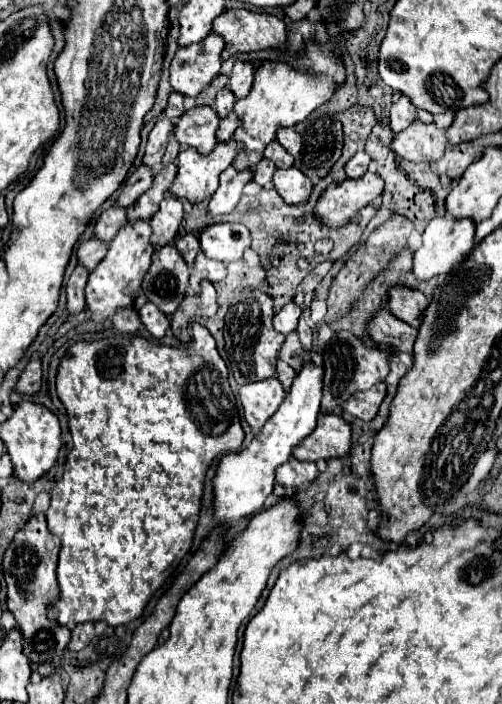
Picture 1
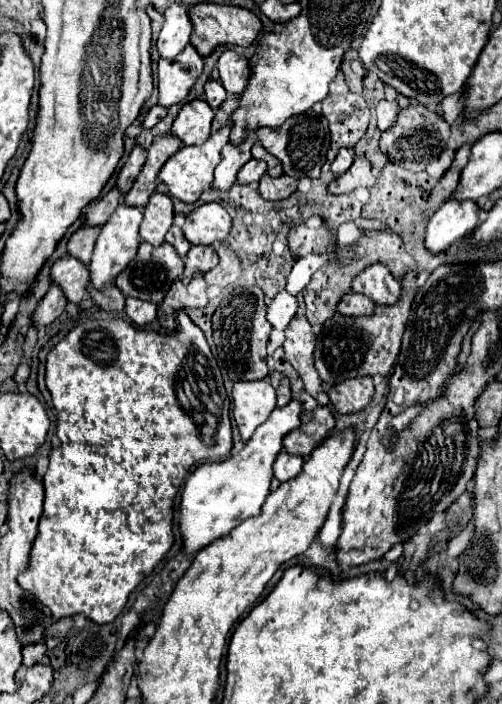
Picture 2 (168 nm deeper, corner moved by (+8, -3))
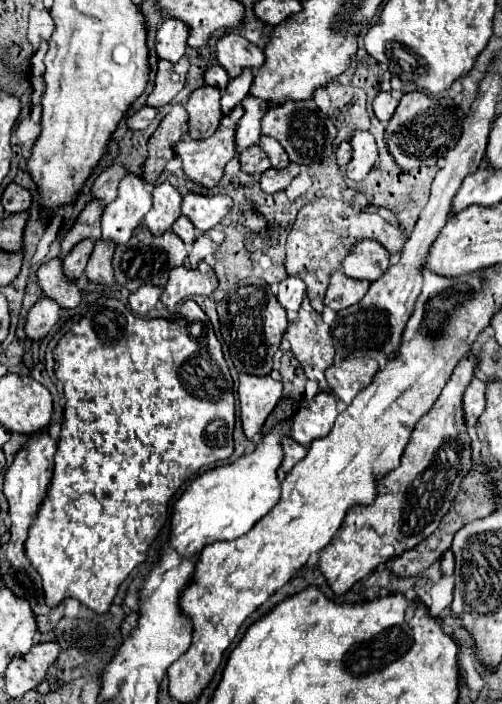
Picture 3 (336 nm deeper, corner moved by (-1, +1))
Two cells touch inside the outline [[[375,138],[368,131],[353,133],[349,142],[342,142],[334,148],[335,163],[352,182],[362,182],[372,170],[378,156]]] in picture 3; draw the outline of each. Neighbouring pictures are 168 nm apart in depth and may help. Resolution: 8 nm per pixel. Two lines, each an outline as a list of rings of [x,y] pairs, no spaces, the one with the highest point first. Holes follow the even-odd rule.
[[[368,131],[353,133],[352,139],[349,142],[353,149],[352,159],[349,160],[347,169],[344,172],[352,182],[359,183],[372,170],[372,166],[375,165],[379,158],[379,151],[375,138]]]
[[[342,142],[339,146],[334,148],[334,158],[335,163],[340,167],[340,171],[344,172],[347,169],[349,160],[352,159],[352,145],[350,142]]]

